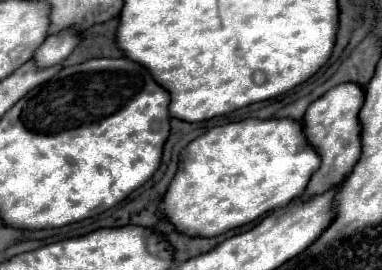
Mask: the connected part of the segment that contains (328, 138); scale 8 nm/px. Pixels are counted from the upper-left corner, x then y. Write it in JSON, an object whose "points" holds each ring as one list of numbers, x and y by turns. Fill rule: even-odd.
{"points":[[340,84,326,92,322,98,318,98,314,104,310,104,308,112,302,118,302,132,310,146,318,152,320,156,320,168,312,174,306,192,302,198,310,196,320,196,328,192,330,188,338,186,348,174,352,172,354,164,358,162,360,156,360,124,358,124,358,112,360,104,364,102,364,90,358,84]]}

